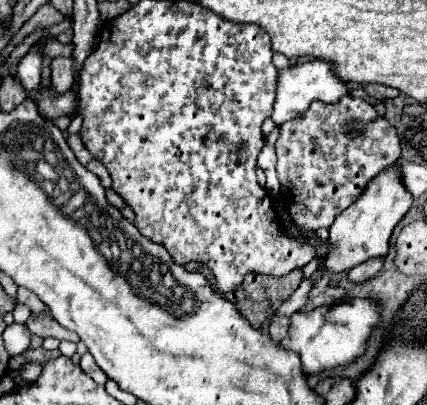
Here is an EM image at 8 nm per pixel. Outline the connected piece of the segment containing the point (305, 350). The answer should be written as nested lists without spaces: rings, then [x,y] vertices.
[[[353,298],[349,302],[339,302],[331,308],[317,308],[313,312],[297,312],[291,316],[289,334],[283,346],[295,350],[301,356],[303,372],[307,376],[331,370],[337,366],[347,366],[365,354],[365,342],[371,336],[373,326],[379,322],[381,312],[377,302],[367,298]]]

